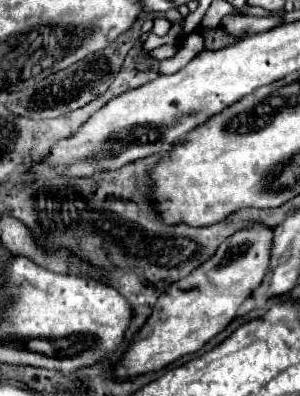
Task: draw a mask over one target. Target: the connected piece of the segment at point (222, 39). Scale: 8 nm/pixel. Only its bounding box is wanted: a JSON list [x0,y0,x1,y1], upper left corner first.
[200,28,234,50]

